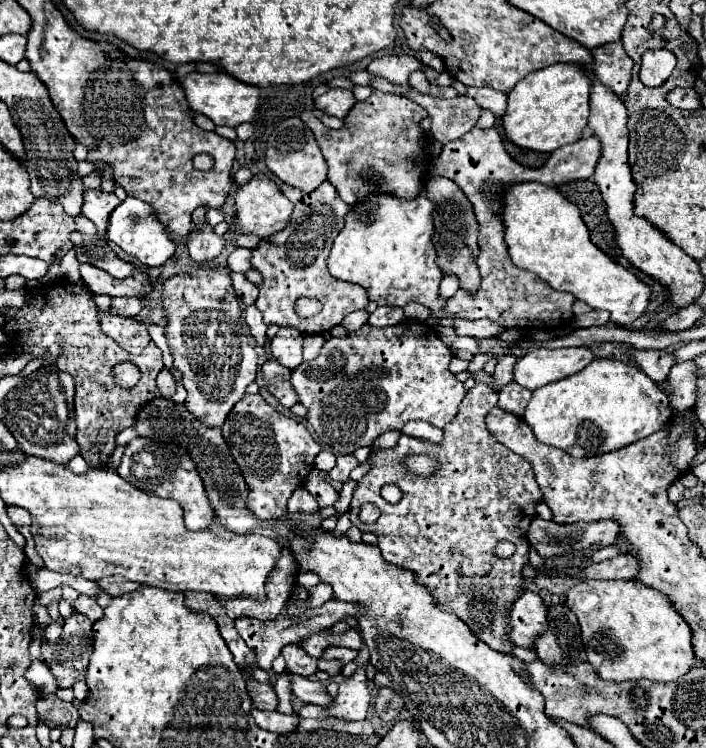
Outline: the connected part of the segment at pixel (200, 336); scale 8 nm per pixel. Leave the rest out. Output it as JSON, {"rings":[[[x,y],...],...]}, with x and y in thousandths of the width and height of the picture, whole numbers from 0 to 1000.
{"rings":[[[283,357],[275,368],[249,368],[229,381],[232,392],[232,416],[235,416],[235,451],[241,469],[246,475],[246,491],[258,499],[261,517],[266,523],[263,547],[292,571],[314,571],[320,555],[329,544],[346,531],[346,520],[363,507],[365,475],[351,456],[346,443],[346,421],[340,413],[340,400],[331,394],[326,362],[303,357]]]}

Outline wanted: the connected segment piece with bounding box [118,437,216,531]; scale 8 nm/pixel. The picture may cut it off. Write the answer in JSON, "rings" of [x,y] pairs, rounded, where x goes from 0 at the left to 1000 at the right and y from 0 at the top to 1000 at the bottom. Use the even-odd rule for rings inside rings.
{"rings":[[[193,584],[190,590],[181,592],[181,598],[176,603],[173,619],[167,624],[167,635],[173,640],[178,640],[181,646],[187,646],[198,656],[252,670],[252,675],[261,683],[261,702],[269,710],[289,710],[306,694],[303,680],[297,678],[297,670],[295,670],[295,659],[286,646],[286,638],[275,622],[272,611],[266,611],[266,606],[252,598],[249,600],[229,600],[229,606],[227,606],[224,595],[215,592],[215,598],[212,598],[212,587]],[[241,608],[249,608],[249,611],[241,611]]]}

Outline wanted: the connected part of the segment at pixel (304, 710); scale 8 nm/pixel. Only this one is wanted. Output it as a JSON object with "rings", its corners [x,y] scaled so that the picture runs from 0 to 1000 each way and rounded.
{"rings":[[[501,900],[499,905],[482,913],[479,932],[467,945],[433,941],[422,951],[422,956],[429,961],[450,961],[450,964],[459,964],[462,959],[476,959],[484,964],[516,964],[521,943],[524,943],[524,924],[518,916],[518,905]]]}

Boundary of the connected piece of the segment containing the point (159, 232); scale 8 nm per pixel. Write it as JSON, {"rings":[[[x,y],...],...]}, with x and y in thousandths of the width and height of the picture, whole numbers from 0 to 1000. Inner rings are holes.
{"rings":[[[178,263],[178,269],[159,282],[153,301],[153,320],[161,322],[181,341],[190,341],[207,357],[229,357],[246,341],[249,333],[235,303],[215,287],[215,277],[190,263]]]}

